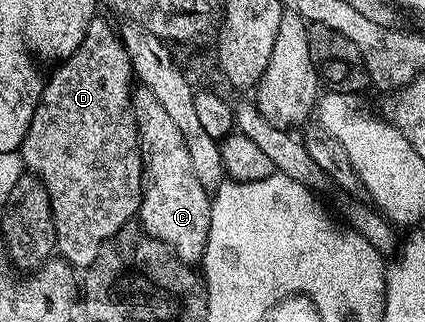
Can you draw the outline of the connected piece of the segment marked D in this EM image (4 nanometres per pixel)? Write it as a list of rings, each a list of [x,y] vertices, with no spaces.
[[[92,19],[78,50],[47,77],[24,143],[18,149],[23,167],[27,171],[29,168],[32,171],[29,173],[43,184],[48,197],[55,251],[59,259],[76,270],[87,270],[90,262],[98,258],[102,242],[122,230],[124,224],[137,219],[140,194],[144,190],[144,163],[140,160],[140,139],[132,113],[134,75],[131,60],[118,39],[117,29],[100,19]]]

